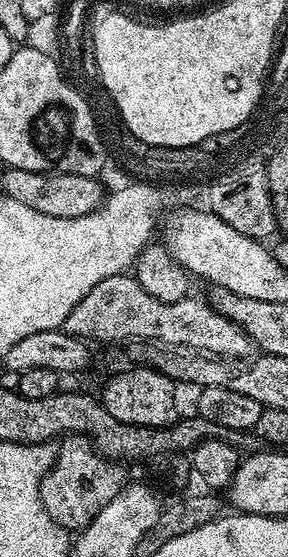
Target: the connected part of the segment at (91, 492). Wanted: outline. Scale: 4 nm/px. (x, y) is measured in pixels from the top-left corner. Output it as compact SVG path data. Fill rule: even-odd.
M65 437L57 449L51 471L40 483L40 500L51 520L65 530L76 532L85 528L114 499L126 484L123 468L95 450L95 445L81 437Z

